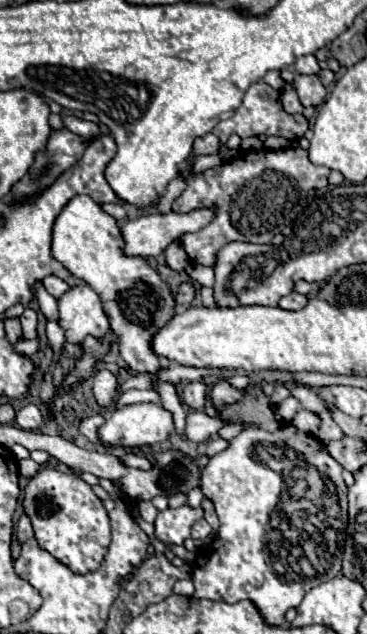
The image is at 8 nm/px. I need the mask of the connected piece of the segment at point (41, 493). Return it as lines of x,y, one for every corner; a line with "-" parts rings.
42,467
24,489
24,513
30,515
34,537
74,573
96,571
110,545
110,519
92,487
76,475
64,475
56,467

